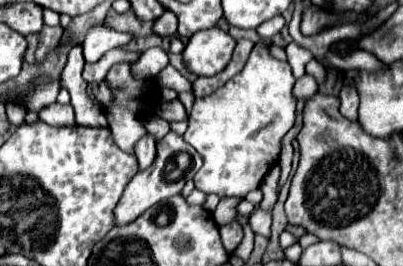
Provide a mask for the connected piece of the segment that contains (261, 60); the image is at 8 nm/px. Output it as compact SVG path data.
M278 16L278 18L272 18L272 20L264 22L262 26L258 26L256 32L260 34L260 38L263 40L252 48L244 70L240 74L236 74L234 78L230 78L214 94L198 98L192 106L188 130L184 132L184 140L188 144L192 144L204 158L204 166L194 176L194 186L204 194L216 194L220 198L230 198L230 196L244 198L250 190L256 190L260 186L266 172L278 162L280 142L282 142L284 134L296 122L296 116L294 116L296 100L292 96L292 86L294 86L296 80L292 76L292 70L290 70L288 62L280 62L280 60L272 58L268 51L271 38L280 33L285 24L285 19Z

